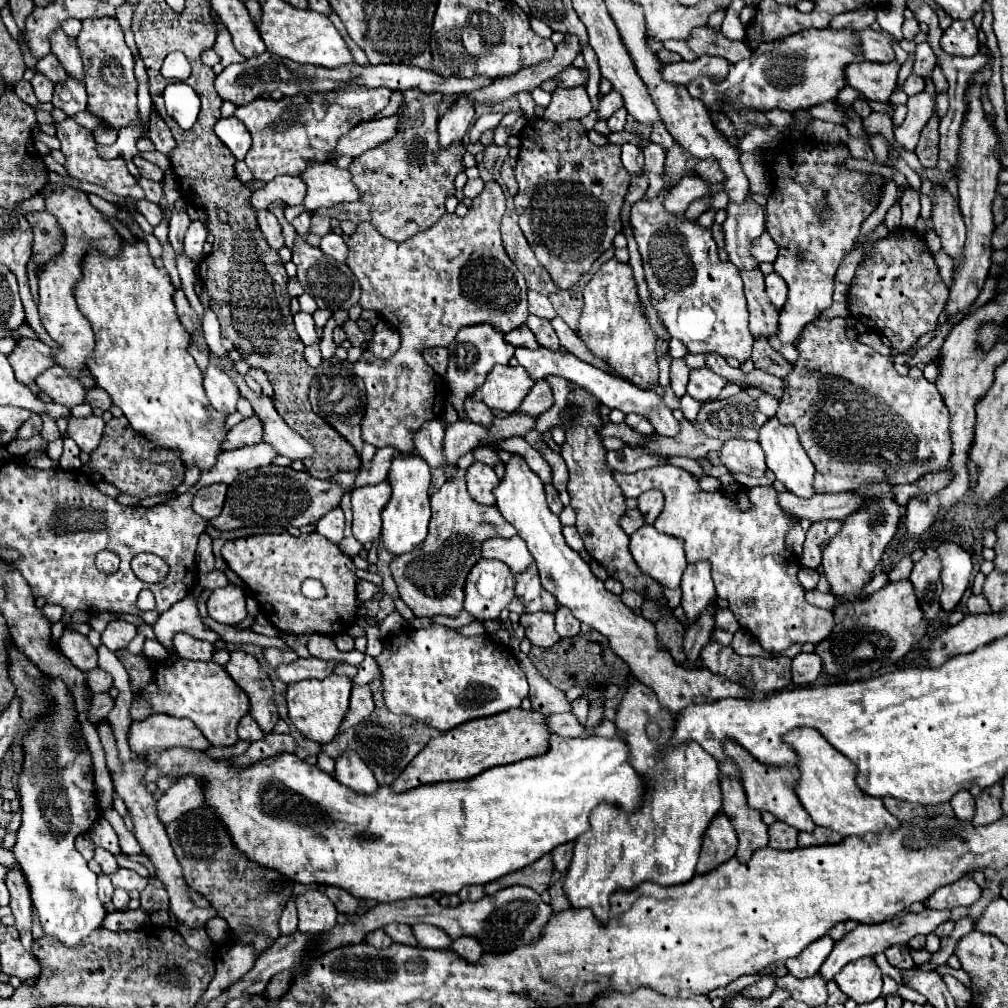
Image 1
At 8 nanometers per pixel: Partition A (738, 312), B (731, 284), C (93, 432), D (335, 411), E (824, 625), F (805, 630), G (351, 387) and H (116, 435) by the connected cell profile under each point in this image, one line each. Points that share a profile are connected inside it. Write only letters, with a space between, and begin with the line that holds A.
A B
C
D G
E F
H

